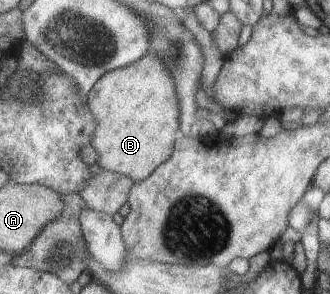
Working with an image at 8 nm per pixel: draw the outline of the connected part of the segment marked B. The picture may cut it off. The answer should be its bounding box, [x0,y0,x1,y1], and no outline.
[87,53,180,182]

